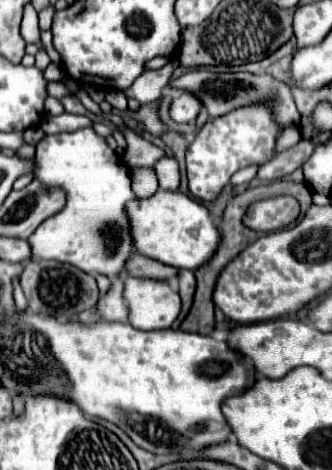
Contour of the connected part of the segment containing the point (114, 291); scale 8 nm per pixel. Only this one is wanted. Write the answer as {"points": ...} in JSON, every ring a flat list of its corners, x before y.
{"points":[[122,272,118,276,118,280,112,282,112,288,108,290,108,294,102,296,98,302,98,312,100,312,102,320,108,320,108,322,126,322,128,320,128,308,122,298,124,276,126,276,126,272]]}

